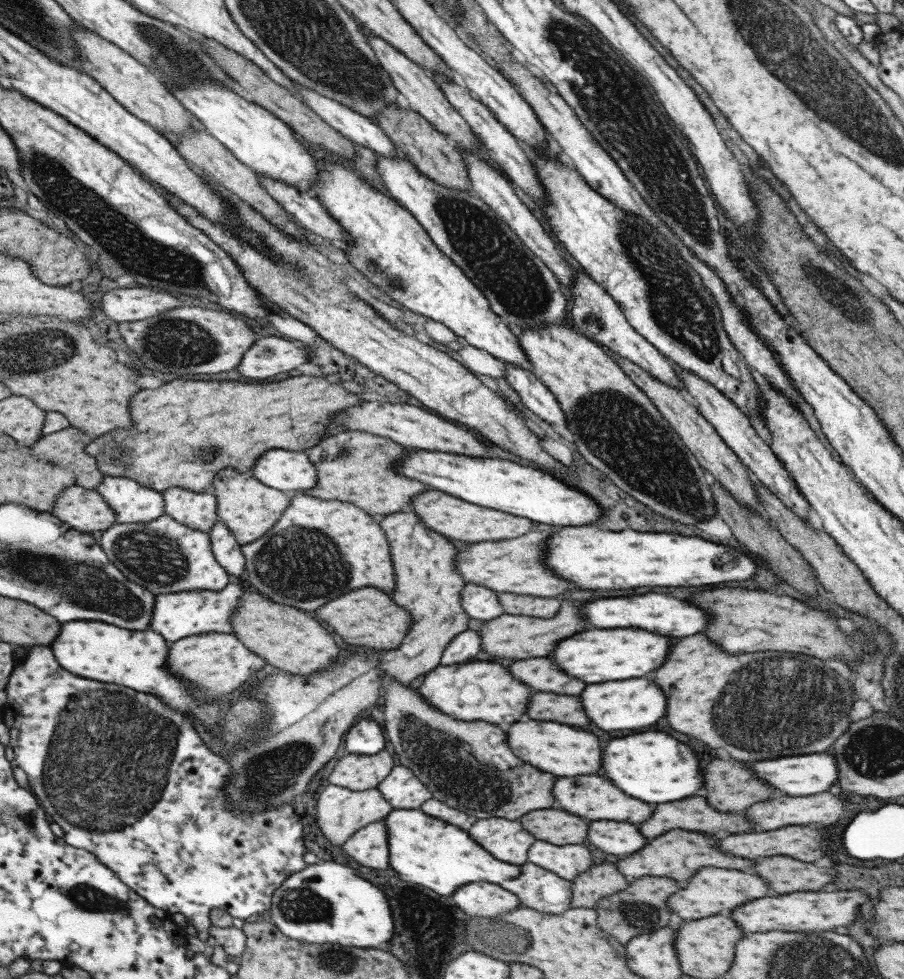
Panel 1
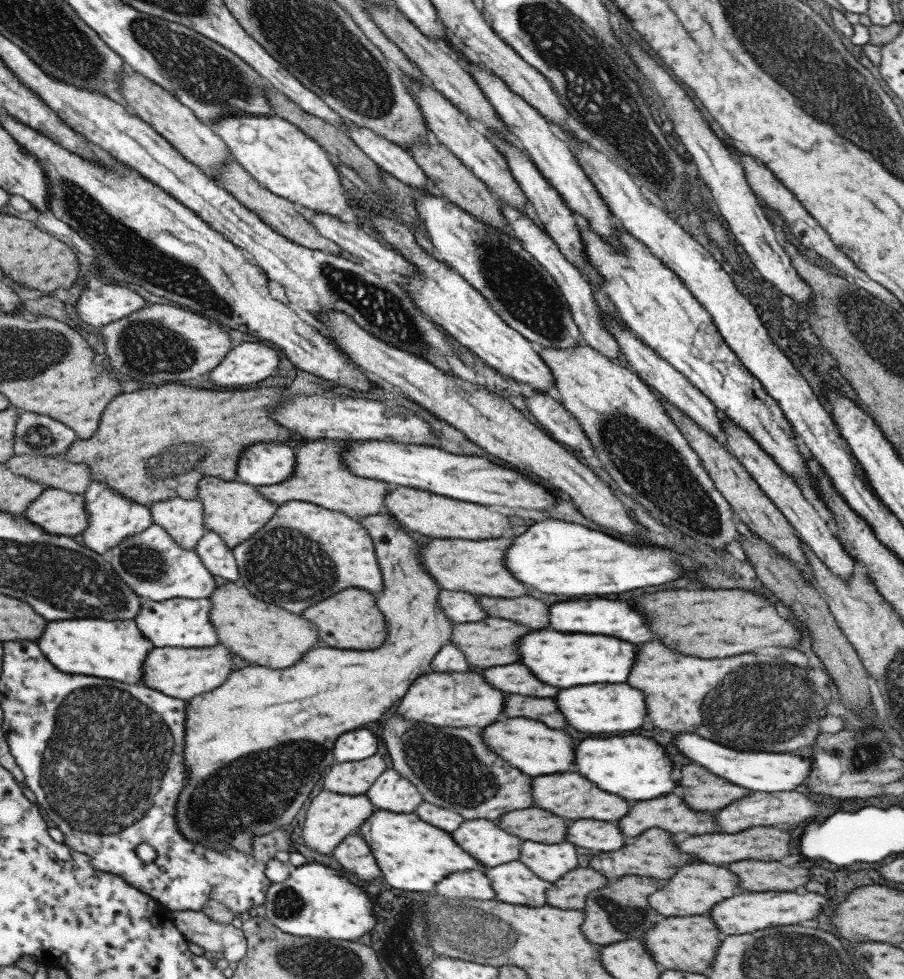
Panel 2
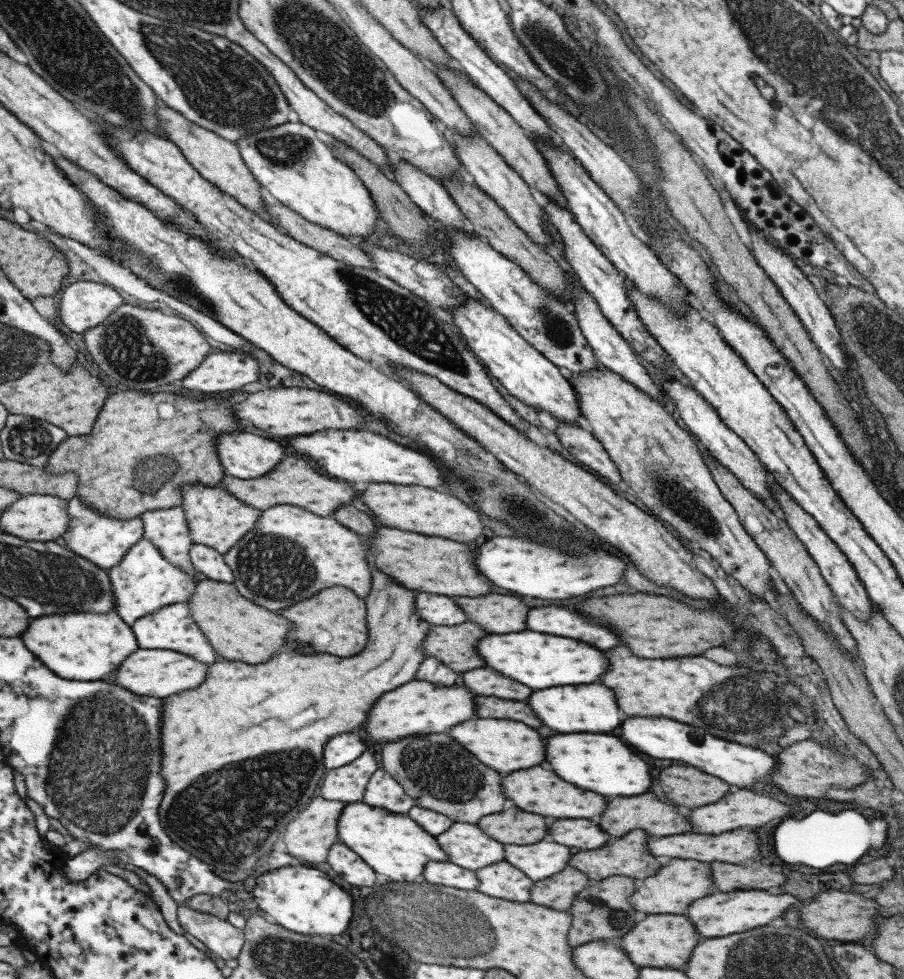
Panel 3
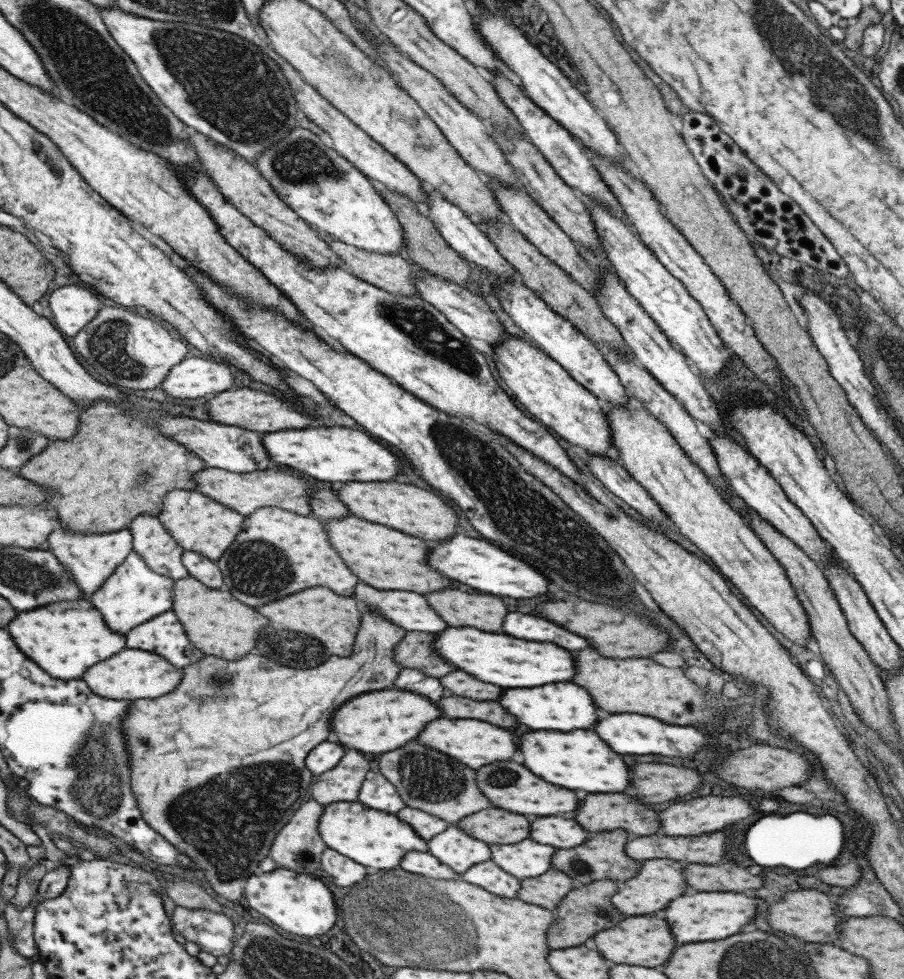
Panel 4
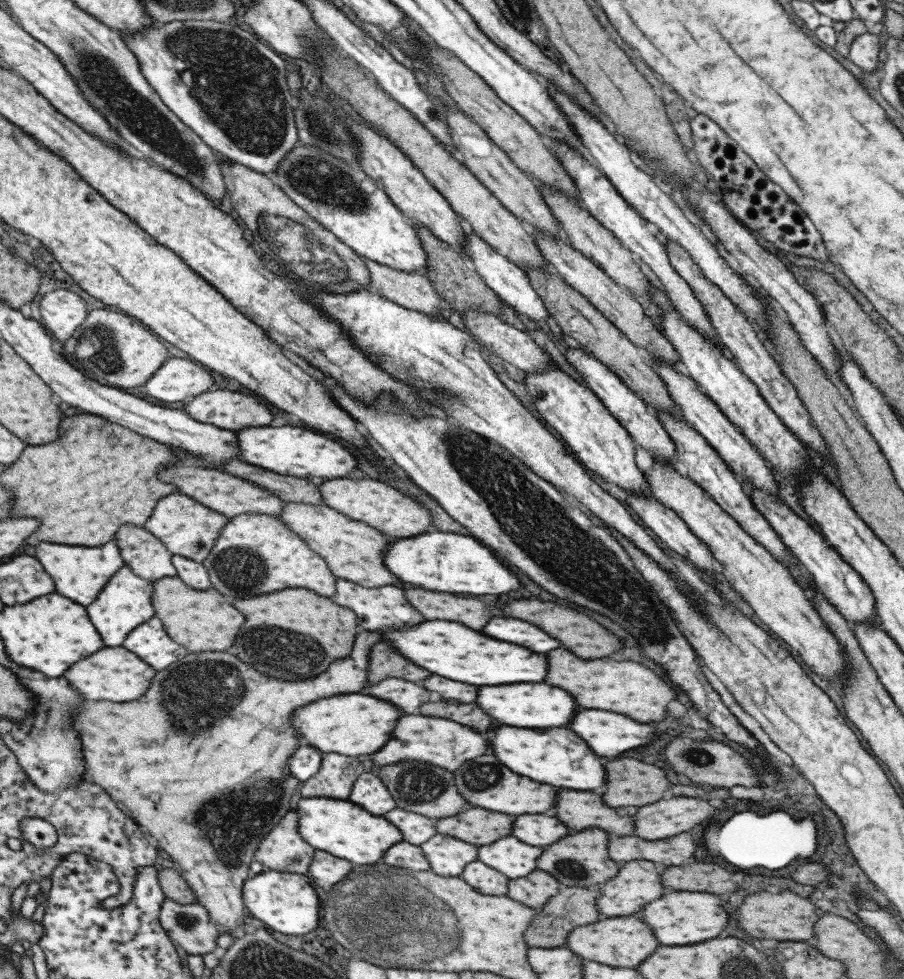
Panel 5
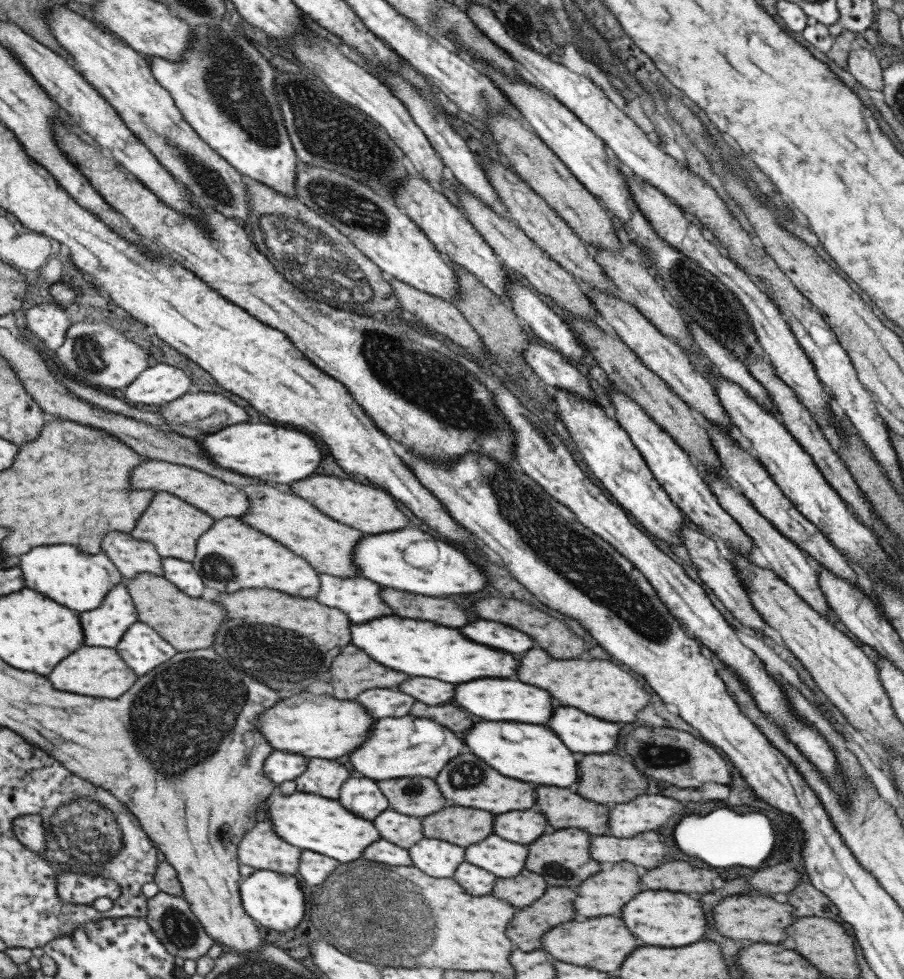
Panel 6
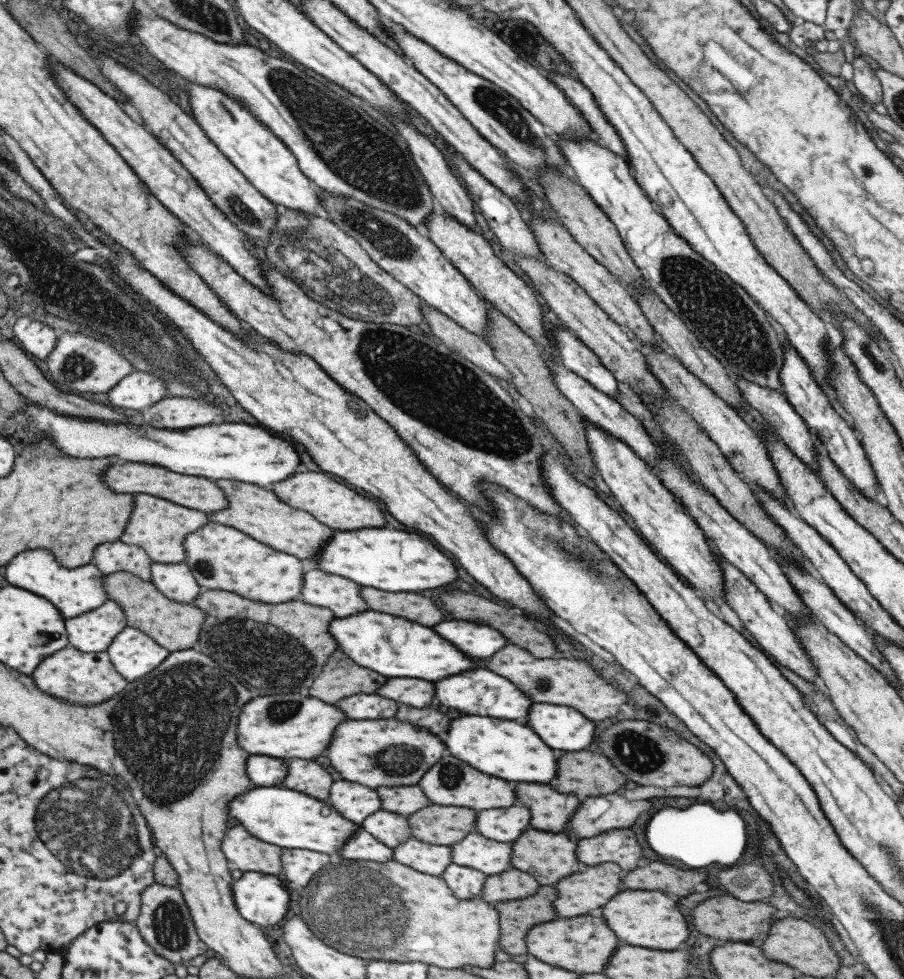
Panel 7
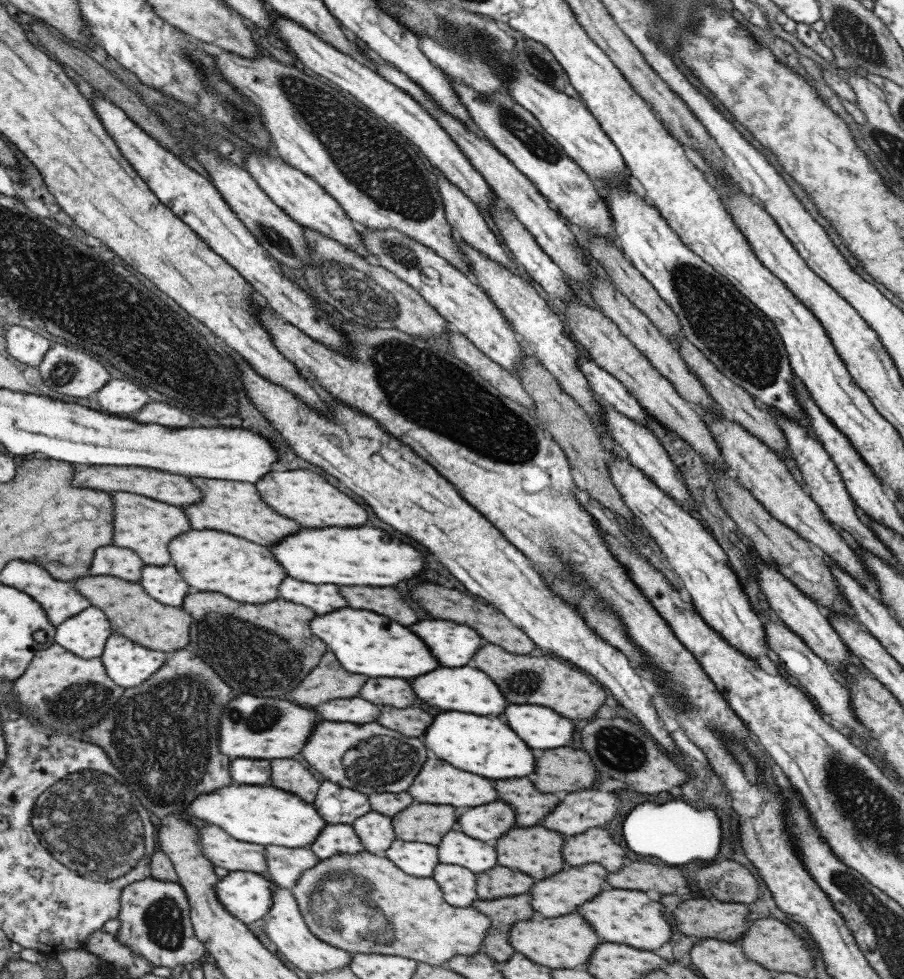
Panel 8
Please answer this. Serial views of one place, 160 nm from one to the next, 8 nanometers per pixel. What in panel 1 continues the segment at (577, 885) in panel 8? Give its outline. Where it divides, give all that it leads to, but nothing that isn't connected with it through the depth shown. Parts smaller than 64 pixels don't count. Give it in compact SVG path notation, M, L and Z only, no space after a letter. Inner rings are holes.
M701 868L691 882L687 882L687 886L679 892L675 892L669 900L667 906L671 908L671 912L675 912L677 916L685 918L685 920L697 920L699 916L713 916L723 912L723 908L727 908L727 912L731 912L733 908L745 904L747 900L755 900L759 896L769 896L771 889L767 884L763 884L763 880L759 880L759 876L751 876L751 874L743 874L737 870L725 870L725 868Z

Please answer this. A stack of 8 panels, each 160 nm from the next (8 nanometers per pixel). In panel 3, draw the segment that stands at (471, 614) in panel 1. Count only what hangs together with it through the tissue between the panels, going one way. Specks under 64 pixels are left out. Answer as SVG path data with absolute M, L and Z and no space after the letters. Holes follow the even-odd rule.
M416 592L414 611L430 626L455 626L466 621L466 616L454 601L454 597Z

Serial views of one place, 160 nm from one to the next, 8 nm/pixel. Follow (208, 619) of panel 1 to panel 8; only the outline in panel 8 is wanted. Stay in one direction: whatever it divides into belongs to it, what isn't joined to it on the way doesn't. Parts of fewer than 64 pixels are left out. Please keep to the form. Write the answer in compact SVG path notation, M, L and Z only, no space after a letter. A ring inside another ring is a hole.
M112 632L105 641L99 659L109 679L126 689L149 679L166 662L167 657L163 652L143 648Z

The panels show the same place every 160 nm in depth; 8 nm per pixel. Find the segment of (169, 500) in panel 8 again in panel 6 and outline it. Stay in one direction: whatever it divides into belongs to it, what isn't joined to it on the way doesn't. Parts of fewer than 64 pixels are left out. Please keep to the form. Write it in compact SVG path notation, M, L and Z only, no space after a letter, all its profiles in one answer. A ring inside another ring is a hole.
M148 459L137 468L131 471L131 488L133 490L154 490L165 491L170 495L184 500L187 504L198 508L205 514L208 514L213 520L219 520L225 517L241 517L248 513L250 509L247 495L238 487L231 484L225 484L222 480L209 476L205 472L199 472L187 466L173 464L159 460Z

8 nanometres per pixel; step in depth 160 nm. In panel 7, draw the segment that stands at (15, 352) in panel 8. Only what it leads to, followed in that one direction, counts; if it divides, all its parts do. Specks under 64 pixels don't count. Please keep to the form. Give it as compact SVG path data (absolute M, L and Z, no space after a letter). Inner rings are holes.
M30 314L19 317L12 326L14 342L32 358L43 359L53 350L58 334L43 321L33 320Z

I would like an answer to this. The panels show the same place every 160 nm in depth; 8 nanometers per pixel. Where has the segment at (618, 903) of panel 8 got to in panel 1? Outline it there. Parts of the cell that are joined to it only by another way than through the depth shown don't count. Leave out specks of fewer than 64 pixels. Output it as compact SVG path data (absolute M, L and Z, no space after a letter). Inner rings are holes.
M841 890L841 892L791 892L777 898L751 900L733 910L733 920L742 932L829 932L835 926L845 926L857 920L857 914L867 902L867 892L861 890Z

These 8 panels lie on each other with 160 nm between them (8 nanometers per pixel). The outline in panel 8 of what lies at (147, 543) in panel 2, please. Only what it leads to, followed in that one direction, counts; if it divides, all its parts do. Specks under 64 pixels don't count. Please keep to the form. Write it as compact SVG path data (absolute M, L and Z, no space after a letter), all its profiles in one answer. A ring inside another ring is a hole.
M89 605L57 625L55 642L79 659L97 658L103 653L112 628L107 617Z

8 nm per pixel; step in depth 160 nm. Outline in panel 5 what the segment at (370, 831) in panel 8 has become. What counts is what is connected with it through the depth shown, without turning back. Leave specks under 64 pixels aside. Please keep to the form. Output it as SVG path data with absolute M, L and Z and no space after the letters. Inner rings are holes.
M395 807L389 812L383 813L382 816L403 834L403 841L413 846L420 846L436 832L435 820L421 816L416 812L407 812L405 809Z

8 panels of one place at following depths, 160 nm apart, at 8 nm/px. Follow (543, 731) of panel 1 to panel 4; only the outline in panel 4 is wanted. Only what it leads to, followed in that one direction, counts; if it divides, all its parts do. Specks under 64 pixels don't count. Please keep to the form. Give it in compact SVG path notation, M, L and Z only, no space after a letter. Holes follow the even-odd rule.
M439 717L426 724L425 728L420 730L420 733L414 738L426 747L442 752L444 755L449 755L453 759L457 759L466 767L481 768L483 764L495 762L495 760L509 760L513 756L513 752L517 752L517 740L515 736L503 728L497 728L489 722L479 722L479 720L467 720L467 718Z

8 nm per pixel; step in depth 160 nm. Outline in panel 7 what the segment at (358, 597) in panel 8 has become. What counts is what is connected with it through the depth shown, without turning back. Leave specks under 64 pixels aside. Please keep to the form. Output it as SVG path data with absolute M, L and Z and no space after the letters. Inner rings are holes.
M361 587L360 595L365 600L365 604L375 612L401 616L423 626L435 626L439 620L443 620L441 610L429 598L423 598L413 592L411 594L387 592L371 587Z

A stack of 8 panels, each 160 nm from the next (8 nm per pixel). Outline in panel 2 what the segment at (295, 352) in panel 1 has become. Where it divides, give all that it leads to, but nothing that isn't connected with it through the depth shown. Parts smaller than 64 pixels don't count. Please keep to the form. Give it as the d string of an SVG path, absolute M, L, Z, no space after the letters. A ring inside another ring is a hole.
M253 341L242 342L227 352L223 357L223 362L216 366L209 375L217 386L243 386L243 384L253 384L267 378L279 366L279 360L283 359L280 352L265 342Z

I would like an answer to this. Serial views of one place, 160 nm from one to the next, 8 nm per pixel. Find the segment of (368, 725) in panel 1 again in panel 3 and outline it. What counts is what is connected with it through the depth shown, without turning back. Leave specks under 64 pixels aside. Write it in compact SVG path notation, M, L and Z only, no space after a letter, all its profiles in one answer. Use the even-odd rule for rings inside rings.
M357 732L332 736L323 746L322 764L326 770L335 769L349 764L362 752L365 752L365 743Z

